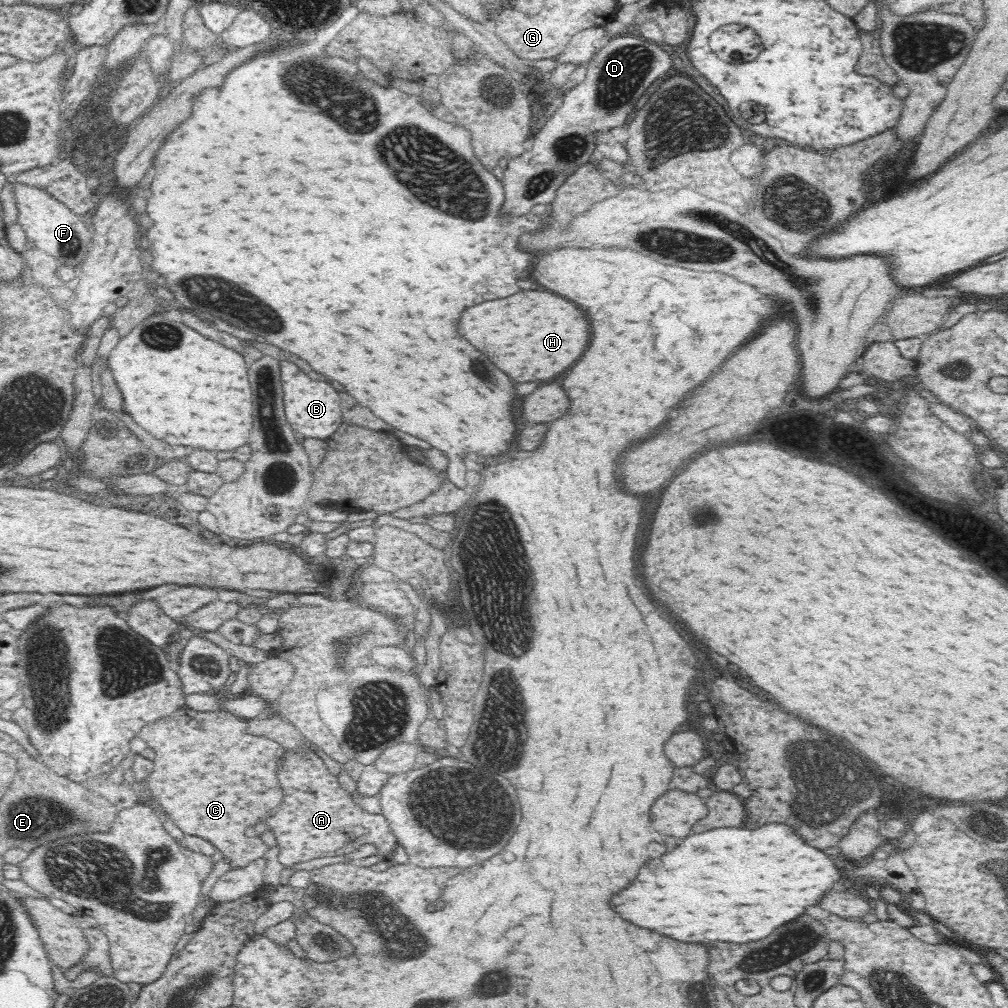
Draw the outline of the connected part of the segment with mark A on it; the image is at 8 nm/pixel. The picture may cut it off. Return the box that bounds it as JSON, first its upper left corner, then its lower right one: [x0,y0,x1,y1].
[266,746,400,866]

